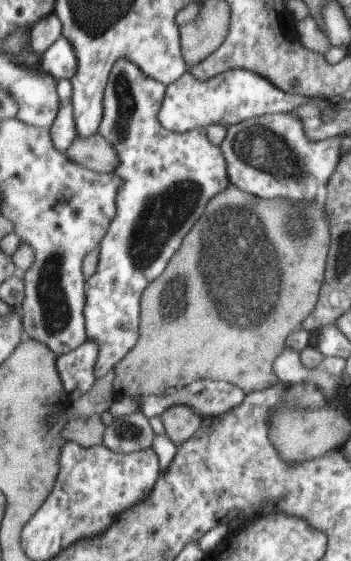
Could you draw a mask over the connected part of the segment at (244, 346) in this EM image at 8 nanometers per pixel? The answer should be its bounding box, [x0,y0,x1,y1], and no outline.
[114,182,331,398]

